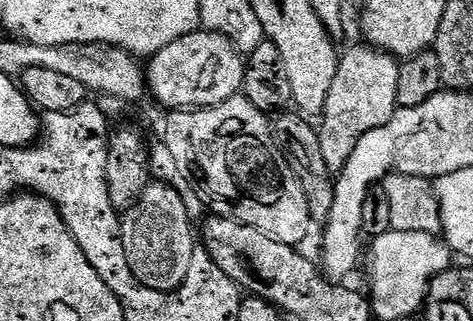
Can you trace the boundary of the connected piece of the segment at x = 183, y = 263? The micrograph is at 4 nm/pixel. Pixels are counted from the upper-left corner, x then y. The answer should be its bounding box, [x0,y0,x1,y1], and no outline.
[121,182,195,292]

